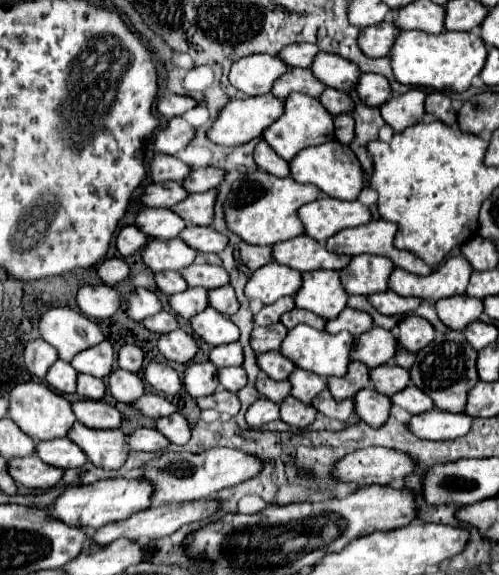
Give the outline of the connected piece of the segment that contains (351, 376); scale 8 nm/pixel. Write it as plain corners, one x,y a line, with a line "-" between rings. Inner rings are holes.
352,361
344,377
328,377
328,389
336,401
354,397
360,389
368,385
370,385
370,369
360,361

